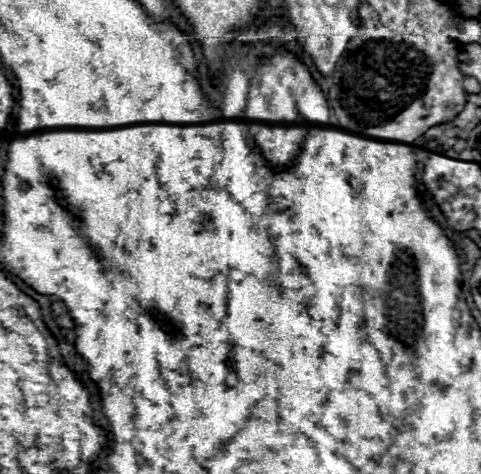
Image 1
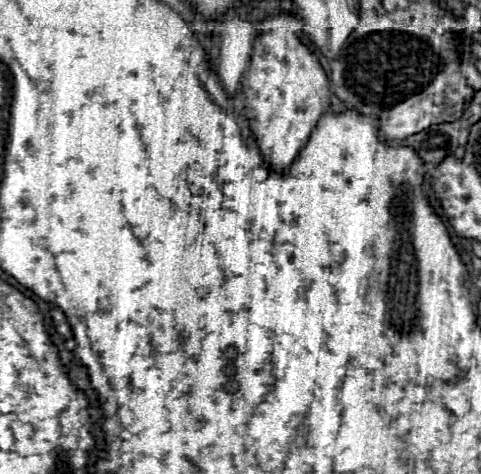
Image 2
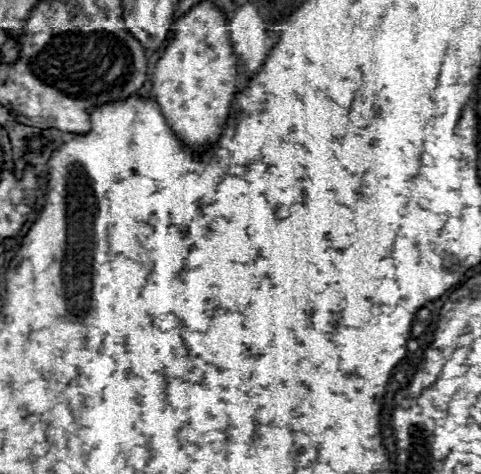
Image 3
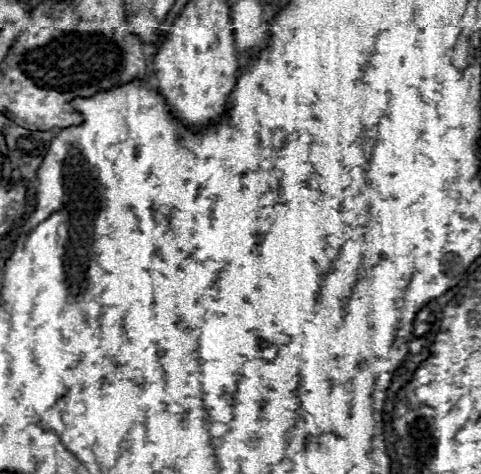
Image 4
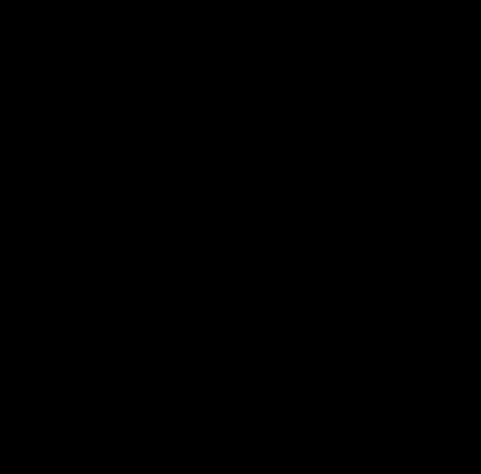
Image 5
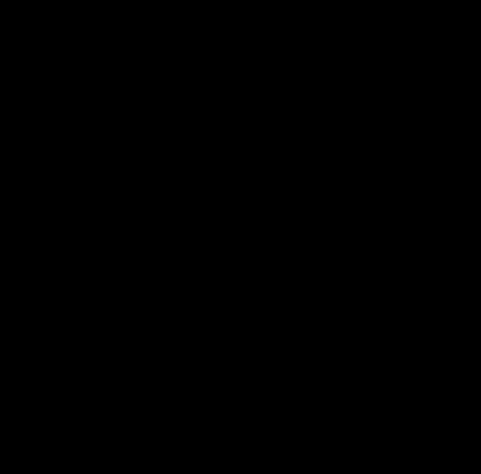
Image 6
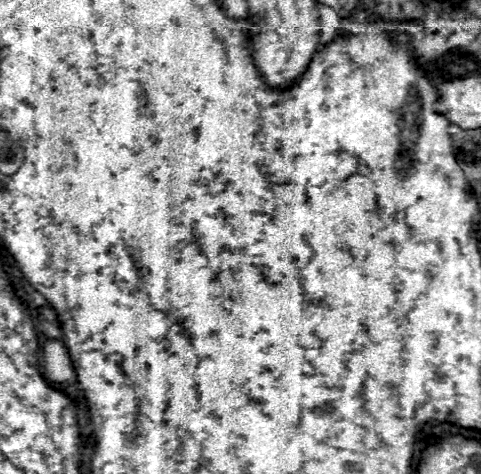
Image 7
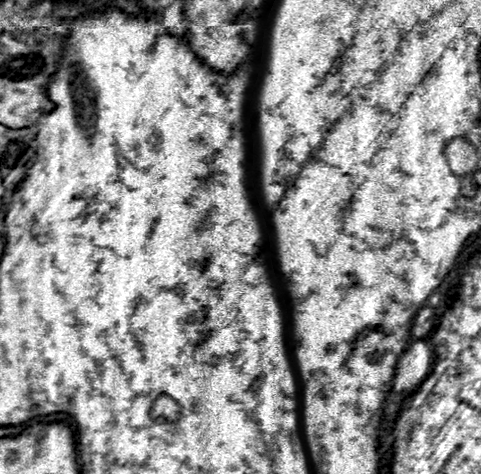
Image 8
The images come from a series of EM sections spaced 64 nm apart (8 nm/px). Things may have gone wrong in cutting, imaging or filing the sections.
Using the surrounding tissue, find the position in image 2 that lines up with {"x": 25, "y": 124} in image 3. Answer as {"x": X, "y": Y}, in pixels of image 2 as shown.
{"x": 455, "y": 124}

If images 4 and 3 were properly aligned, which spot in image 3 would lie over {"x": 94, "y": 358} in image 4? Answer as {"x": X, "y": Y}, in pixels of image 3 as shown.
{"x": 94, "y": 358}

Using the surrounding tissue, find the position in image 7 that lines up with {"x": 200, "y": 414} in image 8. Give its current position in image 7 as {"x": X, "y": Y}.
{"x": 294, "y": 415}

